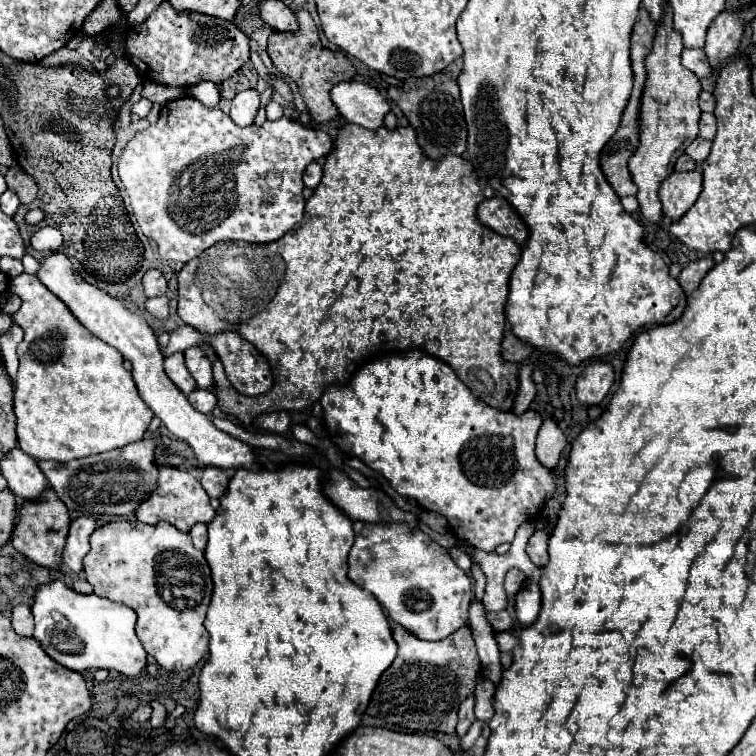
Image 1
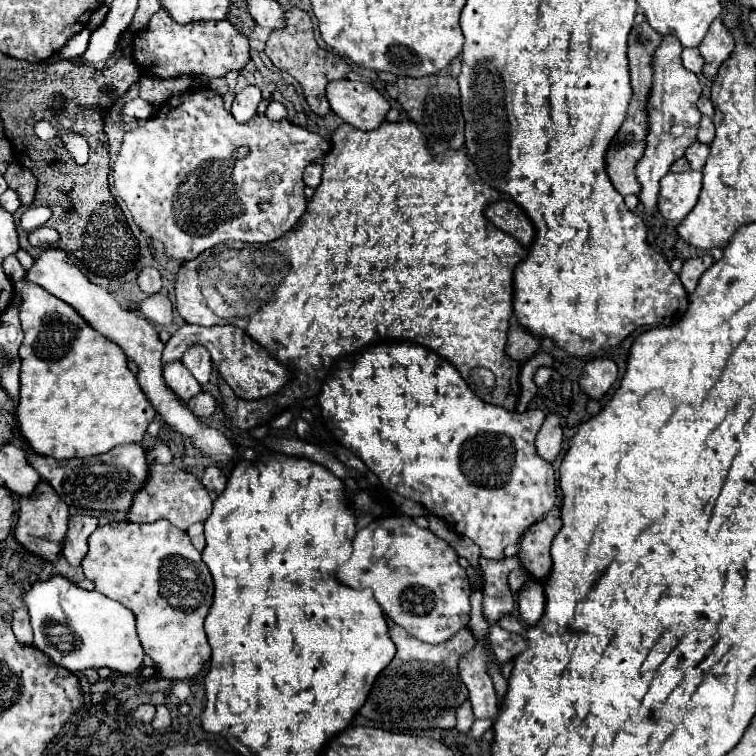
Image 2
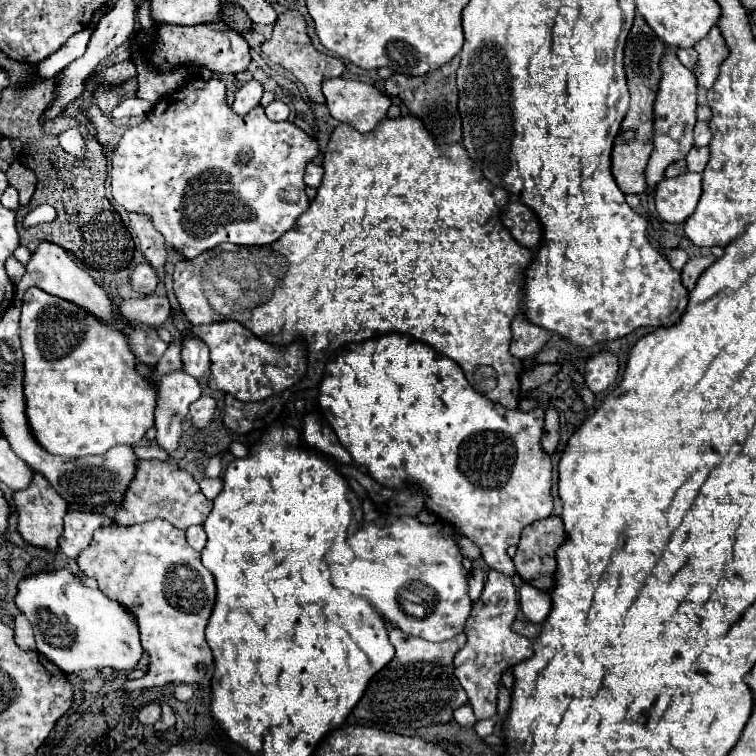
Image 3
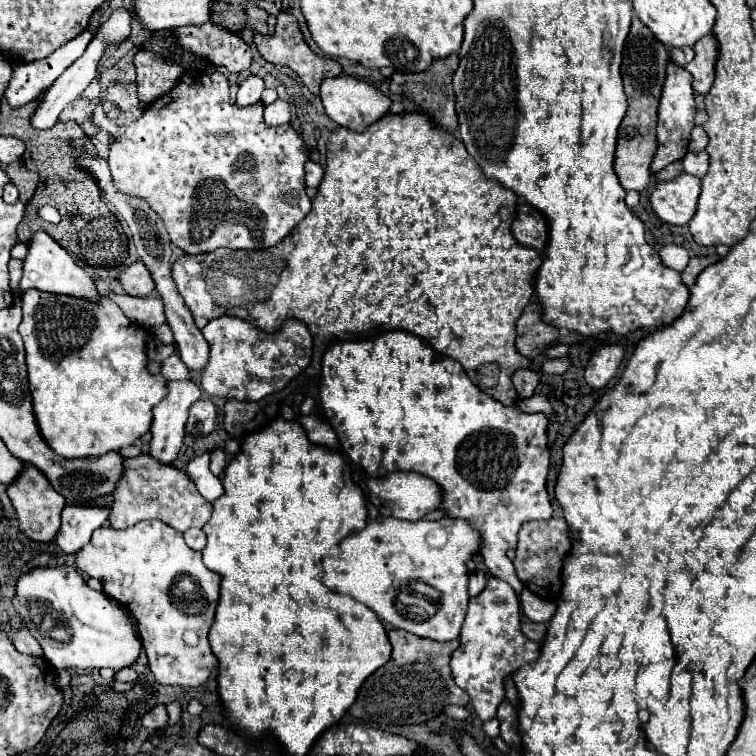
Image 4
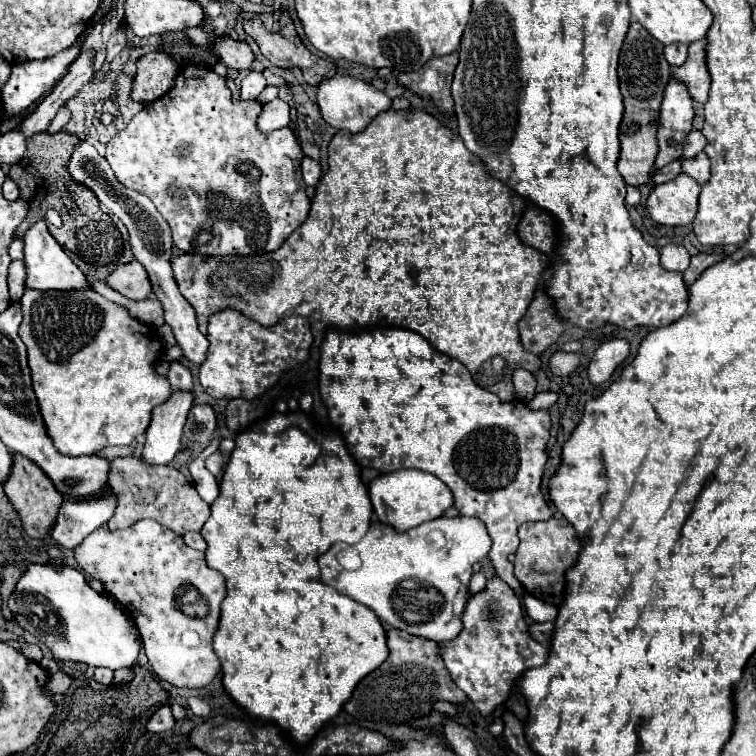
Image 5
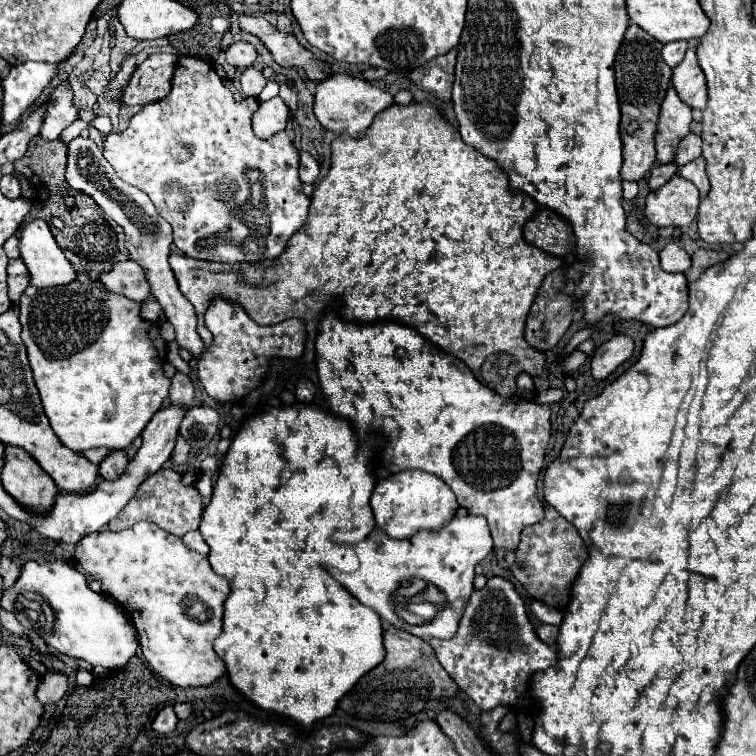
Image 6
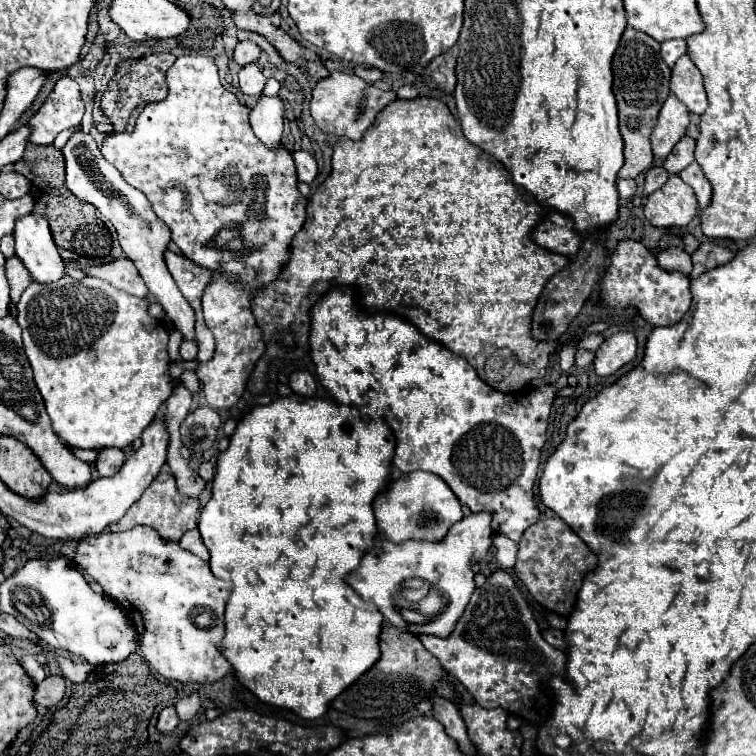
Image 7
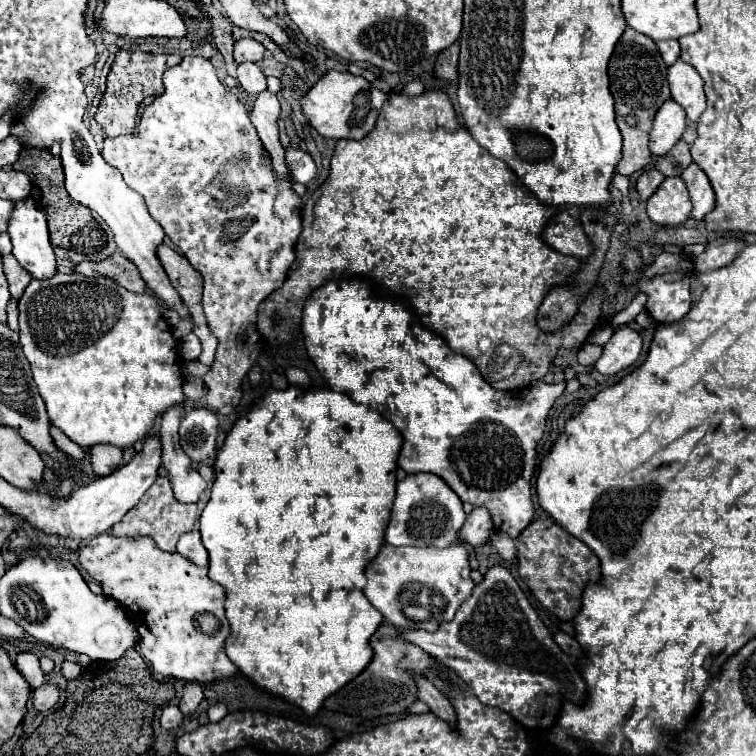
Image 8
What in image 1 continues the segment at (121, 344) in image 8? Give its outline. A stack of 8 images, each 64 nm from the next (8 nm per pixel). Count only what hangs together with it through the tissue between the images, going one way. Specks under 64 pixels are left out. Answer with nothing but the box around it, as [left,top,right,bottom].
[8,272,154,462]

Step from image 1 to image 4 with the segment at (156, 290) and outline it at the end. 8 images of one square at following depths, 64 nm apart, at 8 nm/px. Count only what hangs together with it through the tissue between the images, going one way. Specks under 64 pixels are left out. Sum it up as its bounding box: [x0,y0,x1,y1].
[120,262,156,296]

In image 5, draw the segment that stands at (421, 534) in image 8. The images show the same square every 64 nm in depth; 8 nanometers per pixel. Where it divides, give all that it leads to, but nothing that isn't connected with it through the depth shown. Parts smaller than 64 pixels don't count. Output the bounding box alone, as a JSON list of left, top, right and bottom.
[368,472,452,532]

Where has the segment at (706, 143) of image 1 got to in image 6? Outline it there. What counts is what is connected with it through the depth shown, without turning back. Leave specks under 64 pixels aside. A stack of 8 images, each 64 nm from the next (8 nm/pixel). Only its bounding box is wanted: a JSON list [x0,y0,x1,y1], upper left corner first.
[678,156,710,196]

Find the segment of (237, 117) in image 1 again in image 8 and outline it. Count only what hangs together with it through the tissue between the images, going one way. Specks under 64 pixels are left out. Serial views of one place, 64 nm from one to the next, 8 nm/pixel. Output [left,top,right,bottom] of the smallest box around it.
[238,62,266,96]

